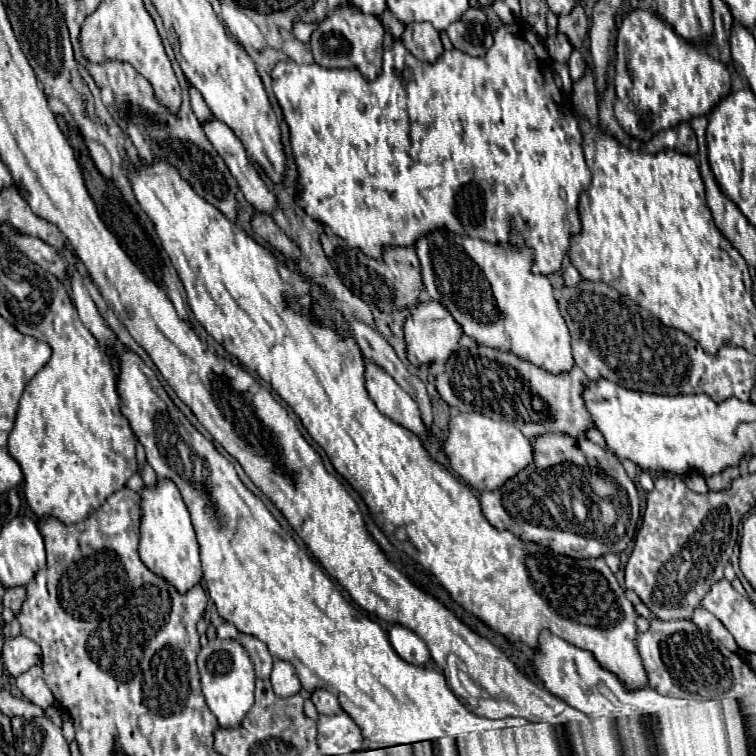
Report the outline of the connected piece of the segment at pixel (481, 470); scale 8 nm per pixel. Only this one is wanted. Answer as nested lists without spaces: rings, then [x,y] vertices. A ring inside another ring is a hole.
[[[476,412],[458,414],[450,420],[446,456],[450,458],[454,472],[478,492],[500,488],[506,480],[514,478],[532,462],[532,454],[532,442],[514,424],[508,424],[504,420],[492,420]]]

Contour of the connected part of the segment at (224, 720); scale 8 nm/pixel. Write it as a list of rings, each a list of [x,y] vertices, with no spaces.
[[[210,640],[198,654],[198,670],[202,678],[202,692],[210,712],[222,728],[236,728],[254,704],[254,664],[238,640]]]

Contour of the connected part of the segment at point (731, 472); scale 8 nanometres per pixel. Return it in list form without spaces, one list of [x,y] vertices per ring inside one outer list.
[[[734,466],[734,468],[726,468],[726,470],[722,470],[722,472],[706,478],[706,482],[708,482],[710,490],[724,490],[724,488],[728,488],[732,484],[732,480],[738,474],[740,474],[740,470],[738,470],[738,466]]]

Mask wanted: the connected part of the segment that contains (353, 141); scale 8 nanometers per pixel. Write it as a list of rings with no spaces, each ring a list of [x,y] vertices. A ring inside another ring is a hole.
[[[522,22],[504,24],[494,34],[494,46],[482,58],[474,58],[462,54],[460,50],[444,50],[436,62],[422,62],[414,58],[400,40],[396,40],[392,50],[384,52],[384,66],[378,78],[366,80],[356,68],[348,70],[330,70],[318,64],[296,64],[294,60],[278,62],[272,70],[272,84],[274,94],[278,98],[280,108],[284,110],[284,118],[290,126],[290,140],[292,140],[292,154],[298,164],[300,172],[300,194],[298,204],[316,220],[320,220],[328,230],[338,234],[340,238],[348,240],[354,248],[360,248],[364,254],[382,260],[382,250],[386,246],[414,246],[418,238],[428,232],[448,228],[458,236],[478,238],[490,244],[506,244],[510,240],[510,224],[514,230],[526,240],[524,244],[534,250],[534,274],[550,276],[560,270],[562,260],[570,248],[570,236],[580,232],[580,218],[578,218],[578,202],[584,190],[588,190],[588,166],[584,162],[582,150],[582,130],[578,118],[574,120],[574,112],[568,102],[558,92],[554,78],[550,74],[552,60],[540,42],[540,38]],[[552,94],[560,94],[560,100],[554,100]],[[560,190],[572,190],[572,208],[566,198],[560,196]]]

